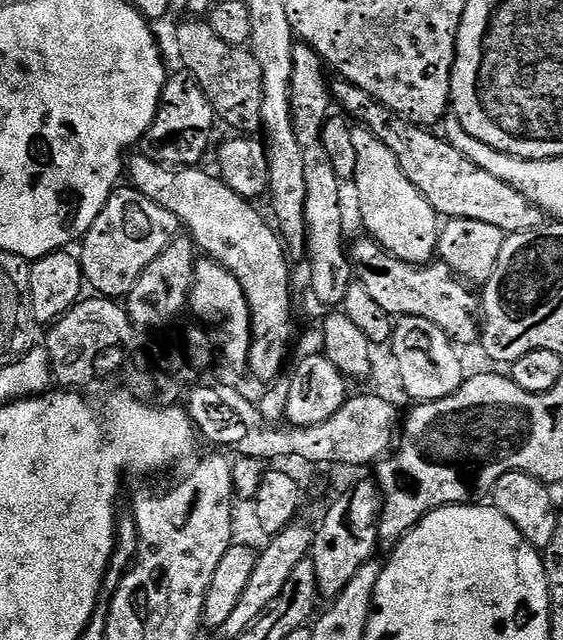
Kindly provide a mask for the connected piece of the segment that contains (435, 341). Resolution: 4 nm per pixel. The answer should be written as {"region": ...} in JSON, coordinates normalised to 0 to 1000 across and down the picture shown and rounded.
{"region":[[[737,497],[714,498],[705,513],[705,527],[694,531],[700,559],[705,563],[707,583],[718,617],[728,619],[728,627],[753,628],[794,622],[810,613],[828,592],[829,580],[812,558],[813,539],[798,525],[780,516],[780,509],[764,500]]]}

